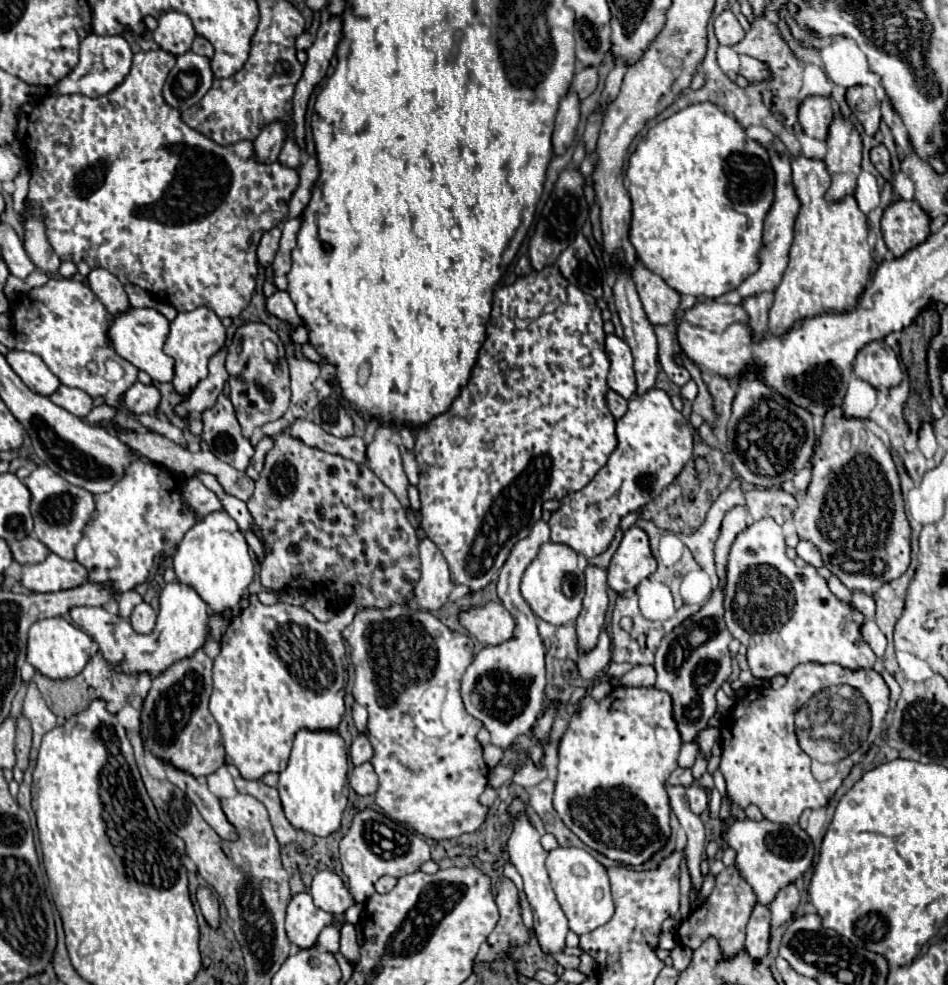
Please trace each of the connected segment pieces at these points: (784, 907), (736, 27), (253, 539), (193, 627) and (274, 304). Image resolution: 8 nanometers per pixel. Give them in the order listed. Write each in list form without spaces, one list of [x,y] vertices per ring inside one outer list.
[[[787,884],[777,892],[775,900],[771,902],[771,926],[777,928],[787,920],[791,920],[797,906],[799,906],[799,890],[795,884]]]
[[[725,10],[715,18],[715,36],[719,40],[719,46],[735,46],[745,38],[745,30],[737,22],[735,14],[731,10]]]
[[[241,530],[241,534],[245,536],[245,540],[247,540],[247,544],[249,544],[249,548],[257,554],[257,558],[259,560],[263,560],[263,556],[265,556],[265,550],[263,550],[263,544],[259,542],[259,538],[253,534],[253,532],[249,532],[249,530]]]
[[[171,582],[161,590],[159,616],[151,634],[135,632],[127,620],[107,612],[105,608],[81,606],[81,608],[73,608],[69,614],[73,622],[97,642],[101,656],[113,666],[113,670],[129,676],[131,674],[137,676],[143,672],[151,676],[159,676],[175,662],[193,656],[199,648],[205,646],[205,642],[211,636],[207,604],[197,596],[197,592],[185,588],[179,582]]]
[[[279,290],[271,298],[267,298],[267,310],[275,314],[279,320],[285,320],[289,324],[301,324],[301,318],[295,312],[293,302],[289,300],[289,294],[285,290]]]

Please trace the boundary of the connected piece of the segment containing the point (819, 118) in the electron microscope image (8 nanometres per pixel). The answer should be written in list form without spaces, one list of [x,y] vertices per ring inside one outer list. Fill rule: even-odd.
[[[807,96],[799,106],[799,124],[811,138],[825,140],[829,124],[833,120],[833,102],[825,96]]]

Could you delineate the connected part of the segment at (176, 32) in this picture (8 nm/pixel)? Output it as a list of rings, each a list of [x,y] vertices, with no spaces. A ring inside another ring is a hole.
[[[169,10],[157,18],[157,28],[153,32],[153,38],[161,48],[179,56],[191,48],[195,40],[195,30],[187,14]]]

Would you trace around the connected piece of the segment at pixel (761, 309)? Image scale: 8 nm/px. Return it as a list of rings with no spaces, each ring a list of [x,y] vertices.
[[[773,292],[753,294],[753,296],[745,298],[745,302],[741,306],[749,312],[749,326],[753,328],[755,338],[761,338],[765,334],[765,330],[769,330],[767,316],[769,316],[769,308],[773,306]]]

